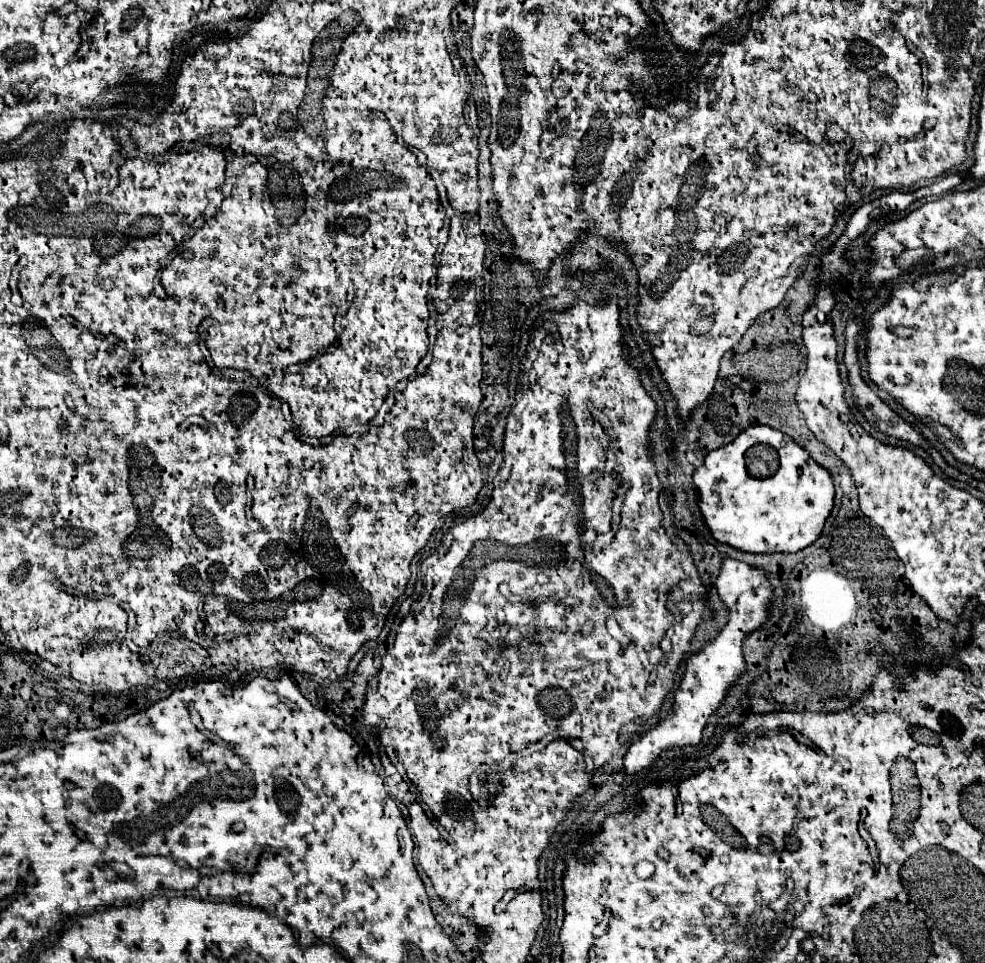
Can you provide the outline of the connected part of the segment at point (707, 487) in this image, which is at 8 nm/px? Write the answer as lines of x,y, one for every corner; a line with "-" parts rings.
755,425
739,433
739,437
721,449
707,453
705,463
693,475
699,491
699,507
713,537
735,549
749,553
795,553
811,545
823,531
827,517
833,511
835,487
833,477
821,467
801,445
789,435

